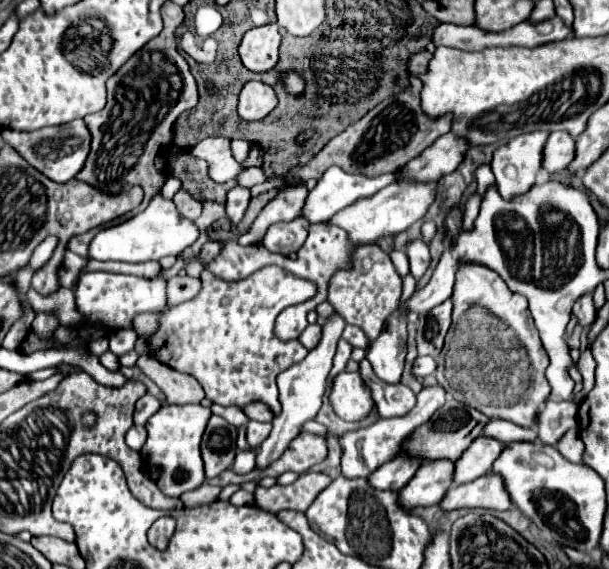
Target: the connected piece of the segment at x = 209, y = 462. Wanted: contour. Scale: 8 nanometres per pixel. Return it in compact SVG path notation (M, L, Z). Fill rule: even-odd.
M211 416L201 442L205 476L215 478L231 466L237 454L237 428L221 416Z

